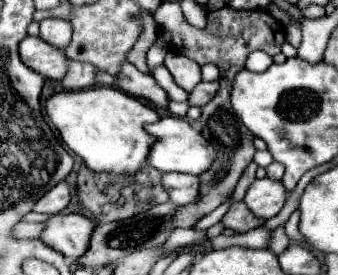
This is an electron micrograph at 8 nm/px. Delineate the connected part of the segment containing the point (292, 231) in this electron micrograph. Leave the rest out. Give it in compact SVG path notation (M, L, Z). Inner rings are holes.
M296 209L296 211L290 215L288 223L284 225L284 227L286 227L286 235L288 235L292 241L304 241L304 237L300 237L300 233L298 233L298 217L300 217L300 211Z

